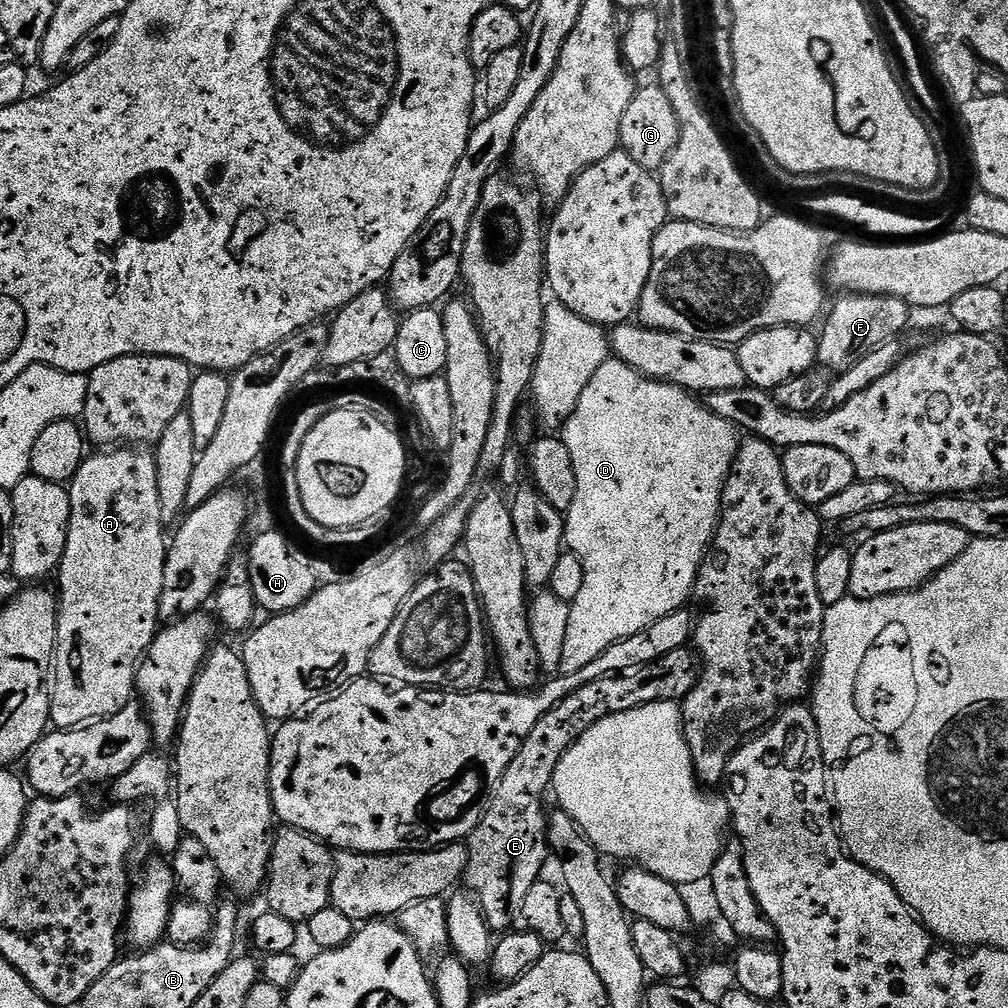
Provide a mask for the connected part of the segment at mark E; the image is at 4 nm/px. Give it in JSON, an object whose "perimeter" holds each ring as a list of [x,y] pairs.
{"perimeter":[[[687,647],[674,650],[666,654],[656,664],[648,664],[645,668],[633,671],[631,674],[619,676],[603,676],[601,680],[590,682],[582,686],[572,696],[567,696],[556,708],[551,708],[530,730],[526,742],[518,750],[514,762],[506,766],[506,774],[502,774],[500,785],[496,787],[496,793],[484,816],[478,822],[466,841],[468,849],[468,869],[464,871],[463,883],[468,884],[467,891],[471,893],[477,904],[480,905],[480,912],[484,915],[484,921],[488,923],[489,929],[496,934],[504,934],[513,927],[512,924],[521,919],[520,911],[526,902],[526,894],[530,894],[530,886],[541,879],[544,863],[550,860],[550,849],[548,846],[548,821],[544,804],[540,801],[540,795],[552,788],[552,779],[558,770],[558,762],[565,756],[575,744],[577,738],[586,734],[590,726],[597,724],[602,718],[622,714],[626,710],[634,710],[646,706],[650,702],[662,702],[667,705],[671,700],[683,701],[700,681],[701,665],[698,663],[698,656],[695,651]]]}

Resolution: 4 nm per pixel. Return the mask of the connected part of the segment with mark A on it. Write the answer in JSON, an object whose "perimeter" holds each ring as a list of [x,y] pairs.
{"perimeter":[[[120,446],[115,450],[99,451],[98,454],[98,456],[89,455],[85,459],[68,488],[70,522],[68,523],[66,550],[58,569],[60,592],[58,591],[59,608],[56,613],[56,655],[54,657],[54,683],[50,688],[52,698],[50,720],[60,730],[87,726],[97,720],[106,720],[109,716],[118,714],[128,704],[133,703],[136,692],[136,671],[139,670],[140,662],[153,640],[156,639],[158,631],[159,596],[163,593],[163,568],[166,566],[169,545],[166,543],[166,538],[164,542],[166,525],[162,518],[158,498],[156,457],[151,451],[141,450],[136,446]]]}

